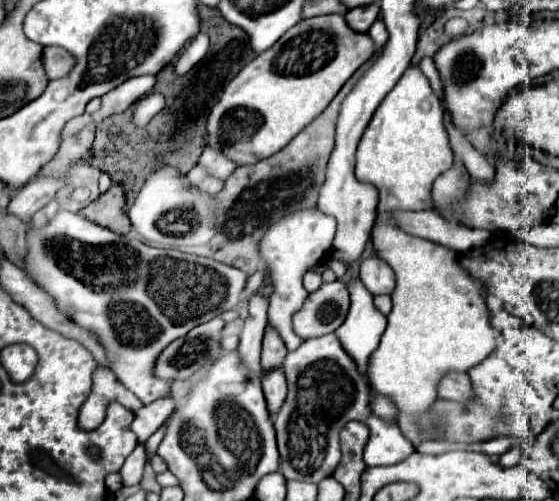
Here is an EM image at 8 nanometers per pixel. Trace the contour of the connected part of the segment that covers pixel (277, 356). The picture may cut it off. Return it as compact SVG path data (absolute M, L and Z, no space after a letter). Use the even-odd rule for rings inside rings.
M268 325L266 327L266 335L264 335L264 343L262 343L262 375L268 373L268 369L278 369L286 357L286 347L282 343L282 339L278 337L278 333Z

